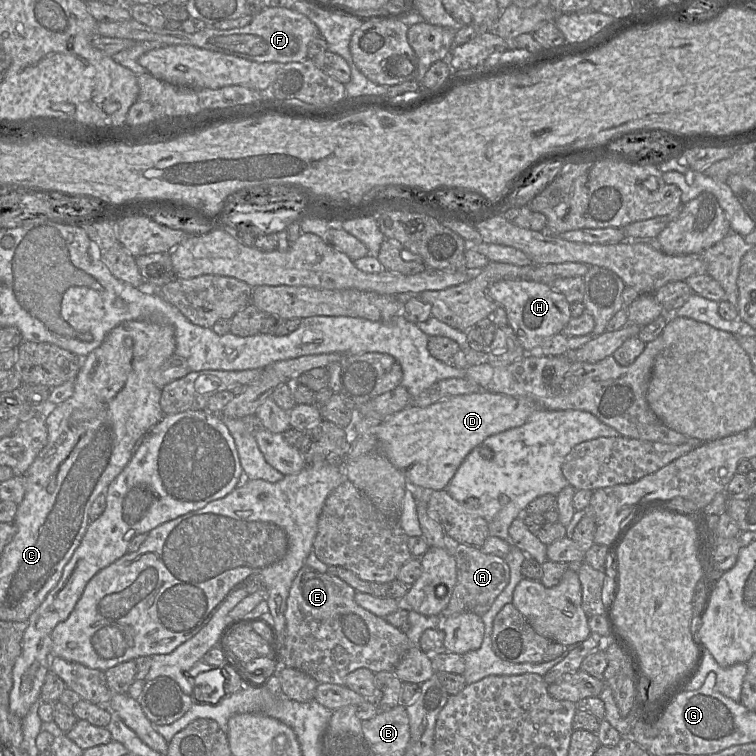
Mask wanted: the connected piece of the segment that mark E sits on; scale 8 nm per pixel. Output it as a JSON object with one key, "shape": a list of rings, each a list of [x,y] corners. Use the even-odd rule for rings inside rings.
{"shape":[[[306,564],[294,578],[285,612],[286,636],[282,667],[298,669],[319,683],[344,685],[348,674],[367,668],[374,673],[394,671],[412,646],[405,631],[358,605],[349,584]]]}

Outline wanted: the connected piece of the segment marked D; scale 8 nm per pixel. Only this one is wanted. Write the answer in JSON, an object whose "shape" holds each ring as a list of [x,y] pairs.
{"shape":[[[481,390],[444,398],[427,407],[414,404],[382,420],[376,428],[381,451],[401,470],[408,483],[424,490],[445,490],[468,454],[488,437],[523,425],[540,408],[530,399]]]}

